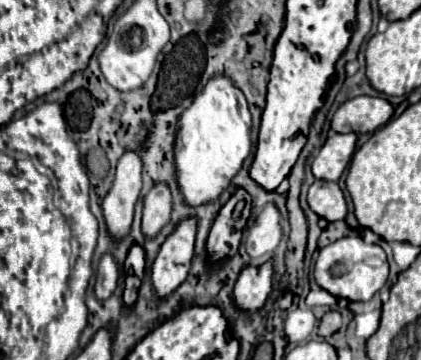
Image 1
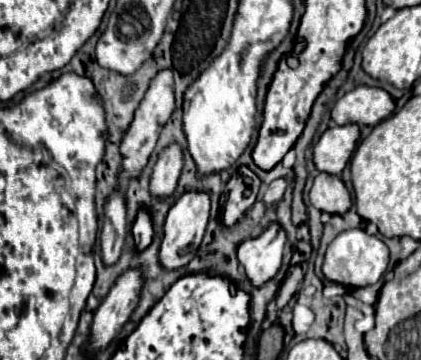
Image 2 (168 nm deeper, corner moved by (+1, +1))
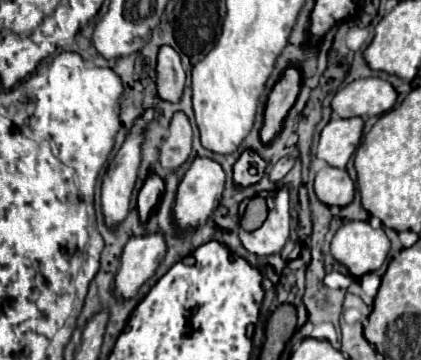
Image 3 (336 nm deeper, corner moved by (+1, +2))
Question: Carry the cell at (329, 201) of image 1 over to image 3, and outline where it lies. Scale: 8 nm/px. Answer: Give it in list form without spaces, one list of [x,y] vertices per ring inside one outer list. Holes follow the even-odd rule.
[[[330,165],[316,173],[314,191],[322,203],[328,207],[344,207],[354,199],[354,183],[346,169],[334,169]]]

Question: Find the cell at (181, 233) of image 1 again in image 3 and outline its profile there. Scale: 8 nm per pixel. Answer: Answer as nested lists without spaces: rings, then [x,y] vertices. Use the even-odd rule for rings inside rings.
[[[196,157],[192,161],[190,169],[186,171],[186,175],[178,187],[178,195],[176,195],[174,221],[176,221],[178,229],[192,229],[192,227],[206,223],[210,213],[220,205],[222,191],[224,191],[224,179],[226,179],[226,173],[218,161],[208,159],[208,157]]]

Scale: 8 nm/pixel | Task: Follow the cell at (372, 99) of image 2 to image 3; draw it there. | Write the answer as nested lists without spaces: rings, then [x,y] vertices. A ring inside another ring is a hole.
[[[366,77],[348,83],[332,99],[338,117],[374,117],[390,111],[396,103],[396,89],[380,77]]]

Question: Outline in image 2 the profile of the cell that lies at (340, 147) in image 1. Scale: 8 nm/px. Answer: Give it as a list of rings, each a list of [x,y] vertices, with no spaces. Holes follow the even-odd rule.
[[[356,124],[328,128],[314,146],[316,168],[326,174],[342,174],[352,152],[356,150],[358,140],[360,130]]]

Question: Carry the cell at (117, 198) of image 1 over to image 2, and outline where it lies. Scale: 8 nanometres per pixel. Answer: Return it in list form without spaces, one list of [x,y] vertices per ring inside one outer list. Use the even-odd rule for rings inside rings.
[[[162,70],[156,74],[156,78],[152,80],[144,100],[140,102],[134,120],[120,144],[120,154],[122,154],[122,170],[120,170],[120,178],[128,178],[134,180],[138,178],[138,174],[142,174],[142,170],[148,164],[148,158],[156,146],[158,134],[162,130],[162,126],[168,122],[168,118],[174,112],[174,90],[172,90],[172,70]]]

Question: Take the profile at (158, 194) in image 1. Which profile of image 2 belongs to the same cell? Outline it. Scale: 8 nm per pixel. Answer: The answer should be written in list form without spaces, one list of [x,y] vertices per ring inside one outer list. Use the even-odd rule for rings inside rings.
[[[170,144],[162,150],[152,176],[150,176],[150,194],[158,200],[166,200],[174,194],[178,178],[182,172],[182,148],[178,144]]]

